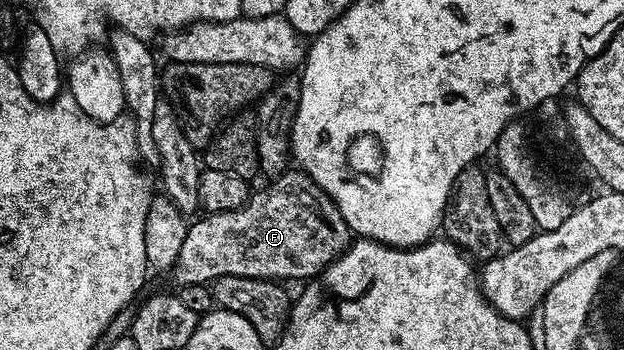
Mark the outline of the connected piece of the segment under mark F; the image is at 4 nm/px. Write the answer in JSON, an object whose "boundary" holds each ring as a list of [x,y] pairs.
{"boundary":[[[291,168],[284,174],[279,174],[277,178],[273,179],[263,190],[258,190],[247,197],[246,203],[242,206],[237,206],[234,210],[222,210],[218,214],[207,213],[206,218],[202,218],[199,222],[191,221],[187,225],[187,234],[184,236],[184,244],[181,245],[178,261],[172,269],[177,285],[179,287],[186,285],[207,285],[213,284],[220,276],[227,274],[228,276],[244,276],[245,278],[268,278],[271,280],[286,280],[282,278],[302,278],[301,280],[313,280],[319,275],[326,267],[331,266],[352,241],[352,235],[348,224],[344,220],[344,216],[340,216],[340,208],[336,208],[334,201],[318,187],[315,182],[308,177],[307,174],[302,173],[297,168]]]}

